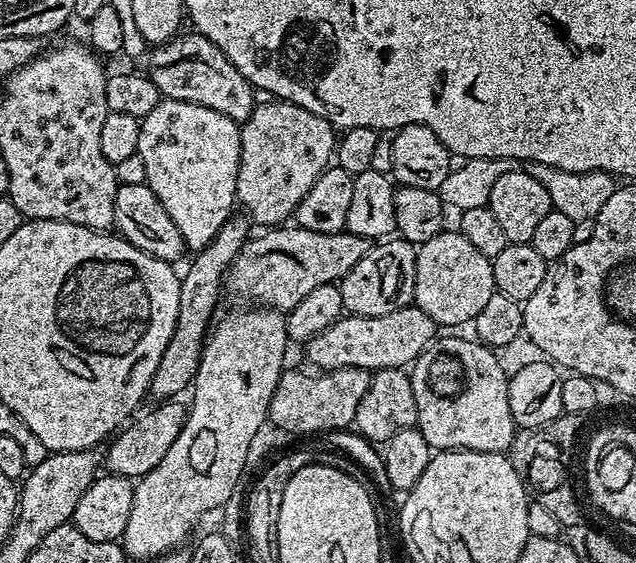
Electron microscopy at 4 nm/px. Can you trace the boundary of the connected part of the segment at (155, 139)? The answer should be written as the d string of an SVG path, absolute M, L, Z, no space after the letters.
M162 98L161 102L141 120L137 154L143 157L145 182L159 197L163 209L167 209L171 221L183 237L186 248L196 253L211 242L215 233L223 227L223 221L234 214L237 203L237 178L239 177L239 153L241 152L241 128L231 117L215 113L203 105L191 101Z

